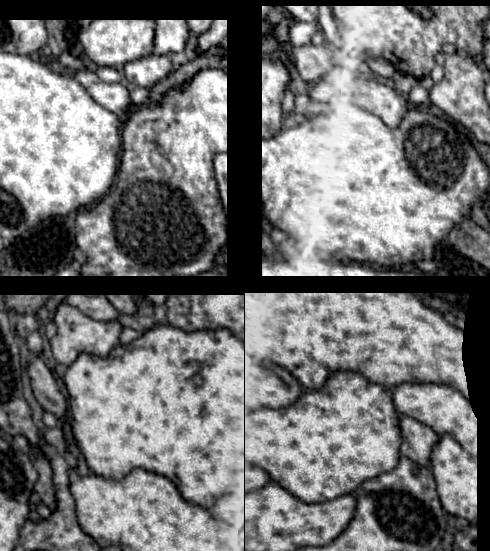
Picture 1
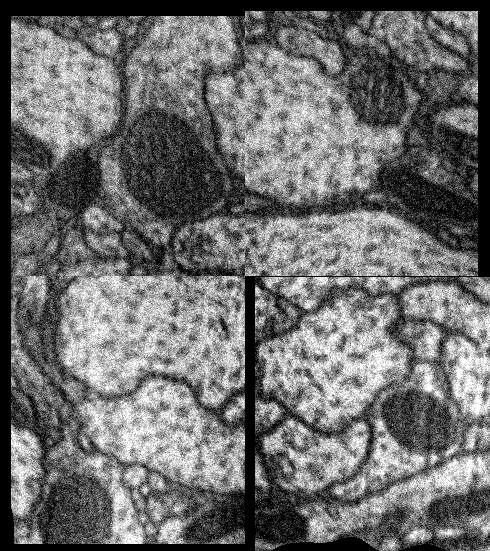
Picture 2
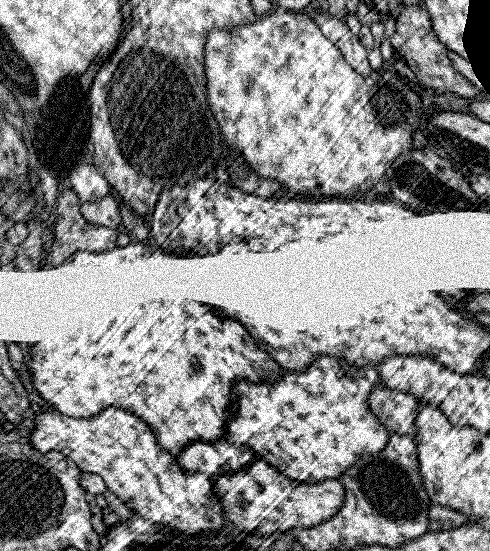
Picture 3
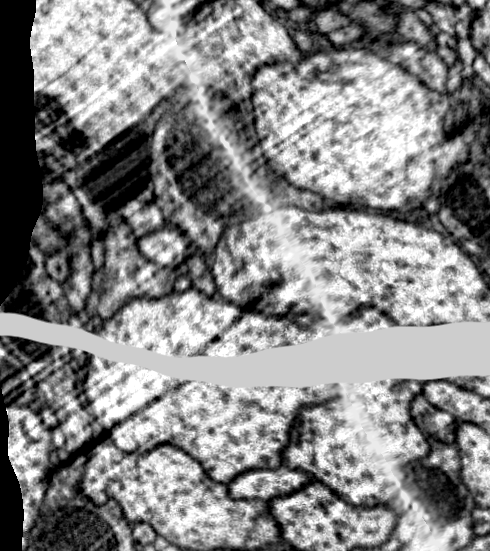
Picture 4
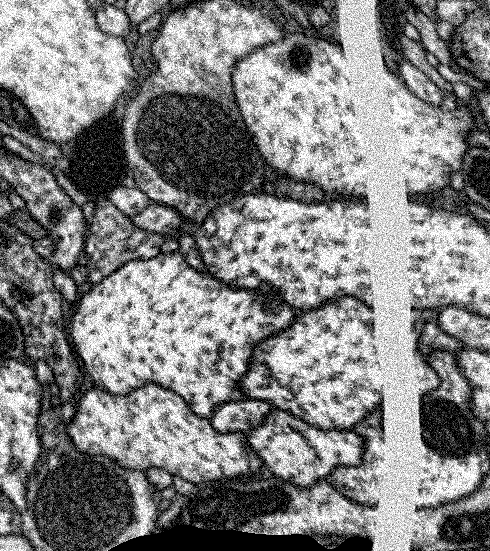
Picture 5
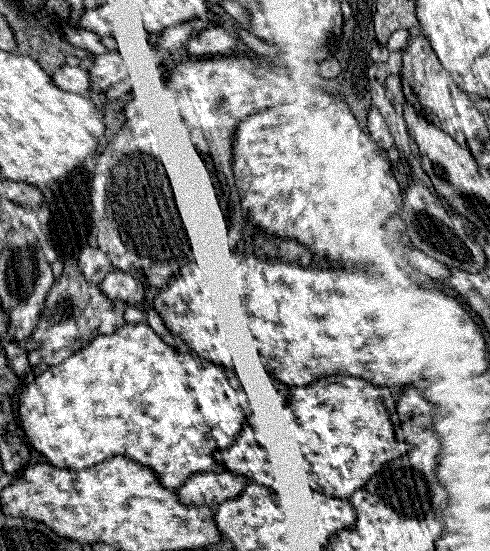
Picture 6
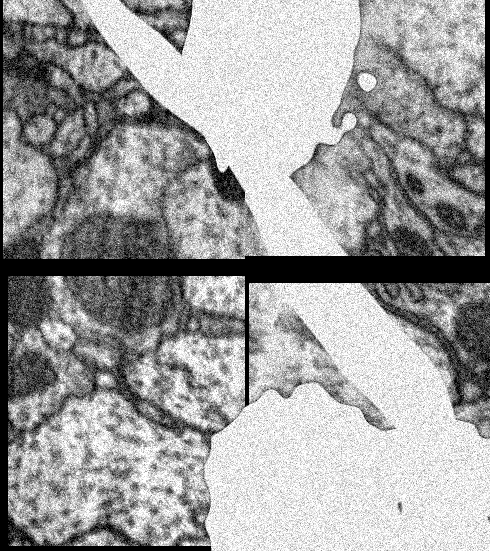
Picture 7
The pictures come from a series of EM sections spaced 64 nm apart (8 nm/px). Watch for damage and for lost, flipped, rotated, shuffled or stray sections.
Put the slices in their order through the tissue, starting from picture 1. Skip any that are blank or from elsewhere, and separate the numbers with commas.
1, 2, 3, 4, 5, 6, 7

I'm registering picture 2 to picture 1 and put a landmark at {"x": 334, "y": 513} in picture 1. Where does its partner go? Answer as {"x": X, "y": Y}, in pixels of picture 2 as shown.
{"x": 357, "y": 438}

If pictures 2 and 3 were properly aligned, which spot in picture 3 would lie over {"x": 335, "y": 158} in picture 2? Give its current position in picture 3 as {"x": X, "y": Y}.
{"x": 349, "y": 152}

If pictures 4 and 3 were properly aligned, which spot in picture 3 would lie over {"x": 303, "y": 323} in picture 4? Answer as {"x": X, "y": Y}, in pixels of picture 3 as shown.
{"x": 238, "y": 335}

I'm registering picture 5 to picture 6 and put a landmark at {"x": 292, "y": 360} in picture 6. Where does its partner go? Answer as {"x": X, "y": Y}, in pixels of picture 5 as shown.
{"x": 300, "y": 282}

